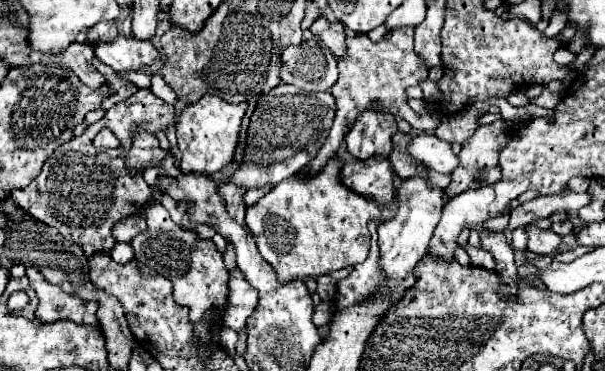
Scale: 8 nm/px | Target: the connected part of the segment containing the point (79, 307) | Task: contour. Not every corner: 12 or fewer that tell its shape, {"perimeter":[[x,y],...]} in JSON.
{"perimeter":[[33,267],[27,277],[39,297],[41,323],[65,319],[99,327],[97,303],[47,283]]}

